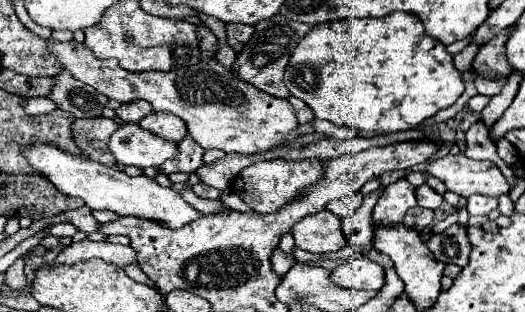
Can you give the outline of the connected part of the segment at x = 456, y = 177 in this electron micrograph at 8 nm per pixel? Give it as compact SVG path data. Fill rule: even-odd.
M463 153L429 161L425 171L443 181L449 191L463 197L471 197L475 193L501 197L509 193L507 179L491 161L475 161Z

